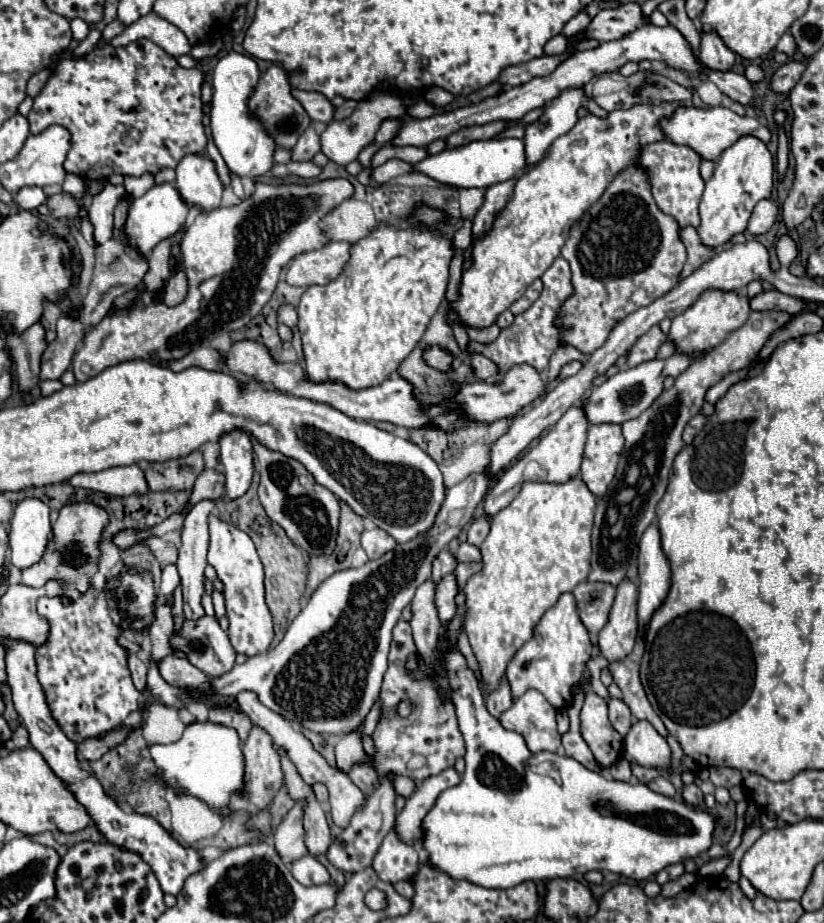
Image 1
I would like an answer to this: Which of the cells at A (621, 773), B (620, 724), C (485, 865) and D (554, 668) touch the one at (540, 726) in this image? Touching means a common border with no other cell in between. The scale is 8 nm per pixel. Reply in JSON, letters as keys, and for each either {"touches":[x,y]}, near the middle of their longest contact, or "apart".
{"A":"apart","B":"apart","C":{"touches":[525,739]},"D":{"touches":[541,694]}}

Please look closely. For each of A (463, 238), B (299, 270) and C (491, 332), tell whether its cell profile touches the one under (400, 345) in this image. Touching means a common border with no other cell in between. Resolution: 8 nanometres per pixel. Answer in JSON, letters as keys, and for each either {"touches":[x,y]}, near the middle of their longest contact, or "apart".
{"A":{"touches":[453,246]},"B":{"touches":[337,275]},"C":"apart"}

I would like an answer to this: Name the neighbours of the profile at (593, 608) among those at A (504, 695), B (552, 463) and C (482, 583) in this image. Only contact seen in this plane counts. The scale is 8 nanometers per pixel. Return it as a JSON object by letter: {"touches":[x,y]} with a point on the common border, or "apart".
{"A":"apart","B":"apart","C":{"touches":[578,584]}}

